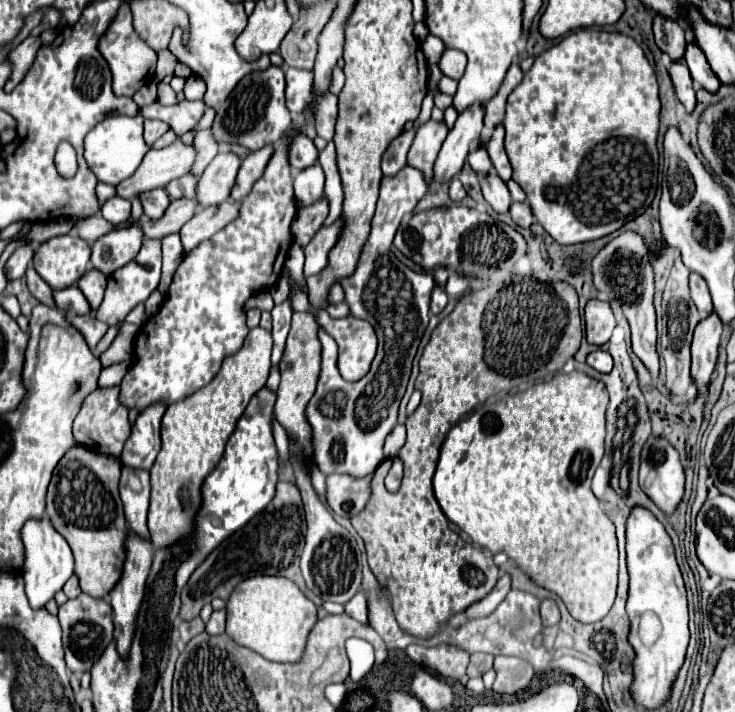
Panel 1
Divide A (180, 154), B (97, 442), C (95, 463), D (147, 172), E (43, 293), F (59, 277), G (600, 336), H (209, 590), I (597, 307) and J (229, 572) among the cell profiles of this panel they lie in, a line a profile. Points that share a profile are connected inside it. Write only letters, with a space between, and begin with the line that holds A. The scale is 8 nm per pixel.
A D
B
C
E
F
G I
H J

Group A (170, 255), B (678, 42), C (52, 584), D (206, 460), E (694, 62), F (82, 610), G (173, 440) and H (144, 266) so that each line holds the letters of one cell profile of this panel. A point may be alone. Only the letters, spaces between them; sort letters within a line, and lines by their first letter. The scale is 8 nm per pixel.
A
B
C
D G
E
F
H

